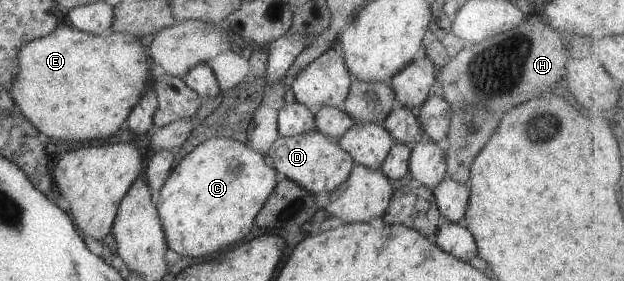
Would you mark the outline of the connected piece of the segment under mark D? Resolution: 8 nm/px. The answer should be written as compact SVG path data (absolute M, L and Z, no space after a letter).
M315 129L296 136L278 137L264 154L271 159L276 172L283 173L313 195L321 191L329 193L343 183L354 164L352 157L339 147L337 139L325 137Z

